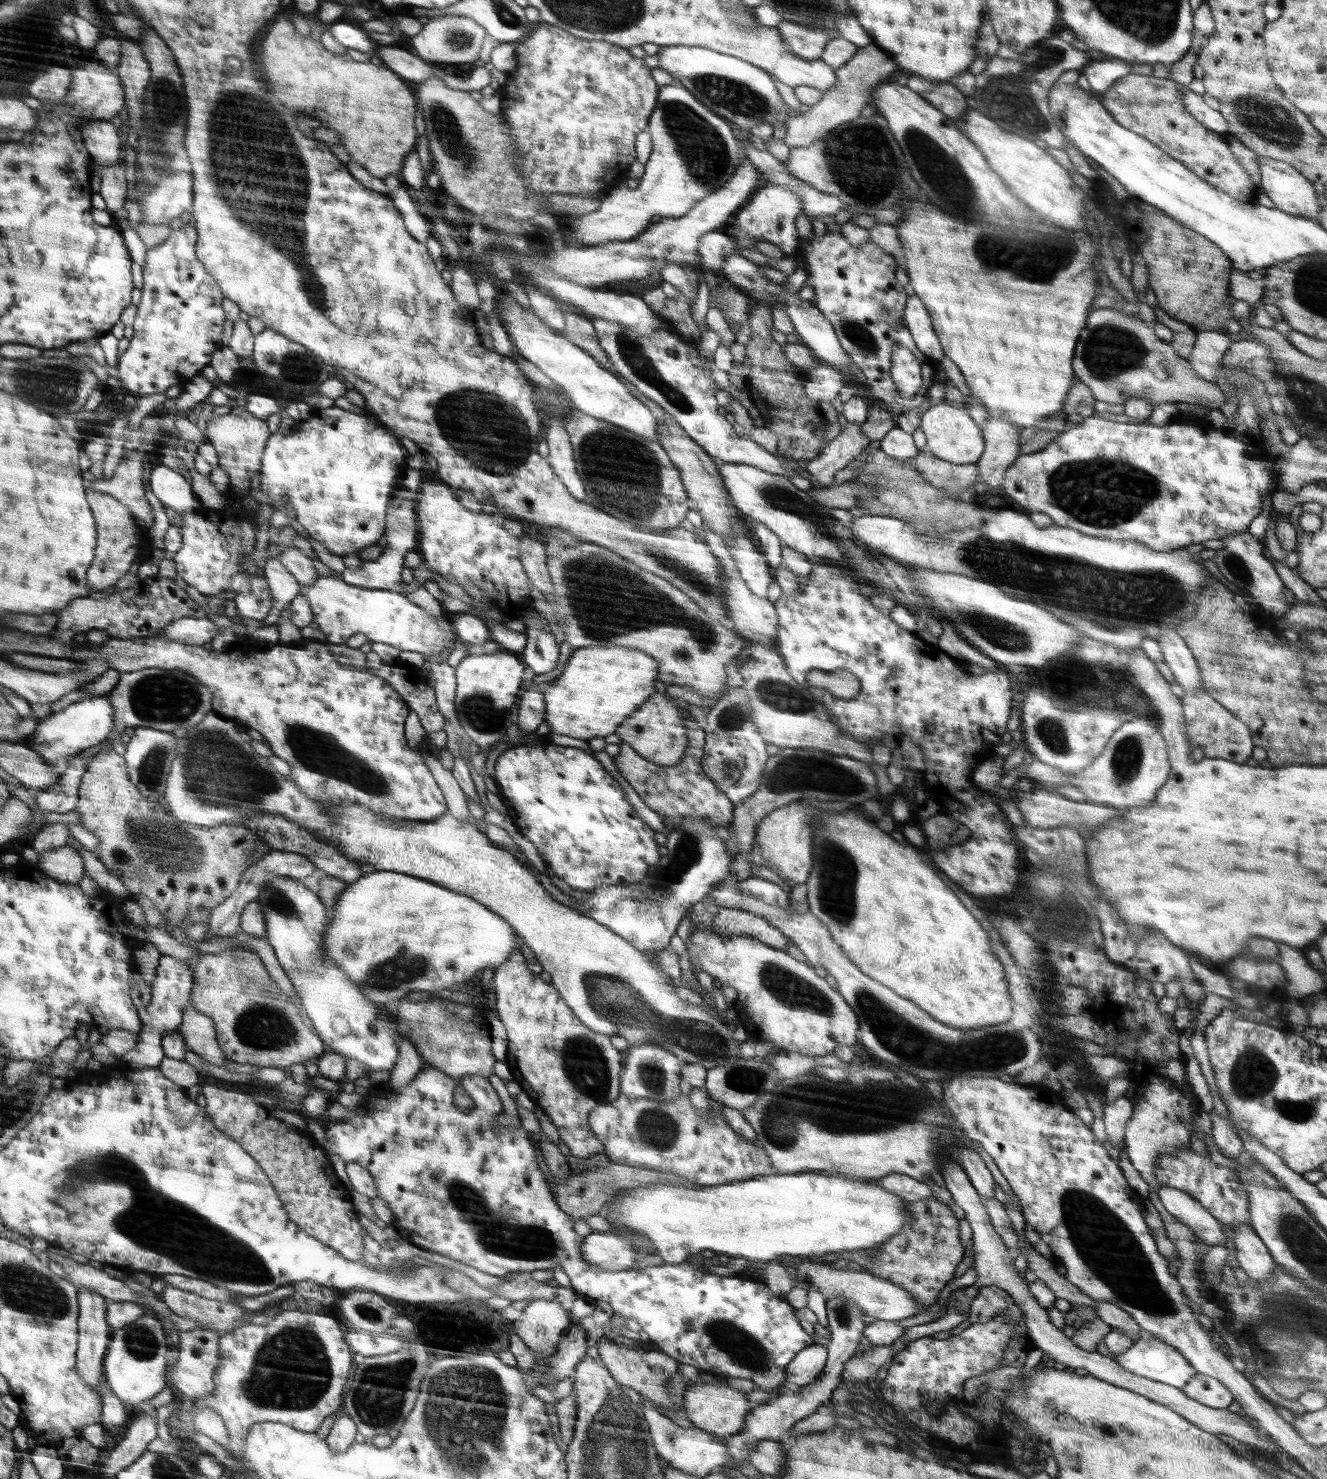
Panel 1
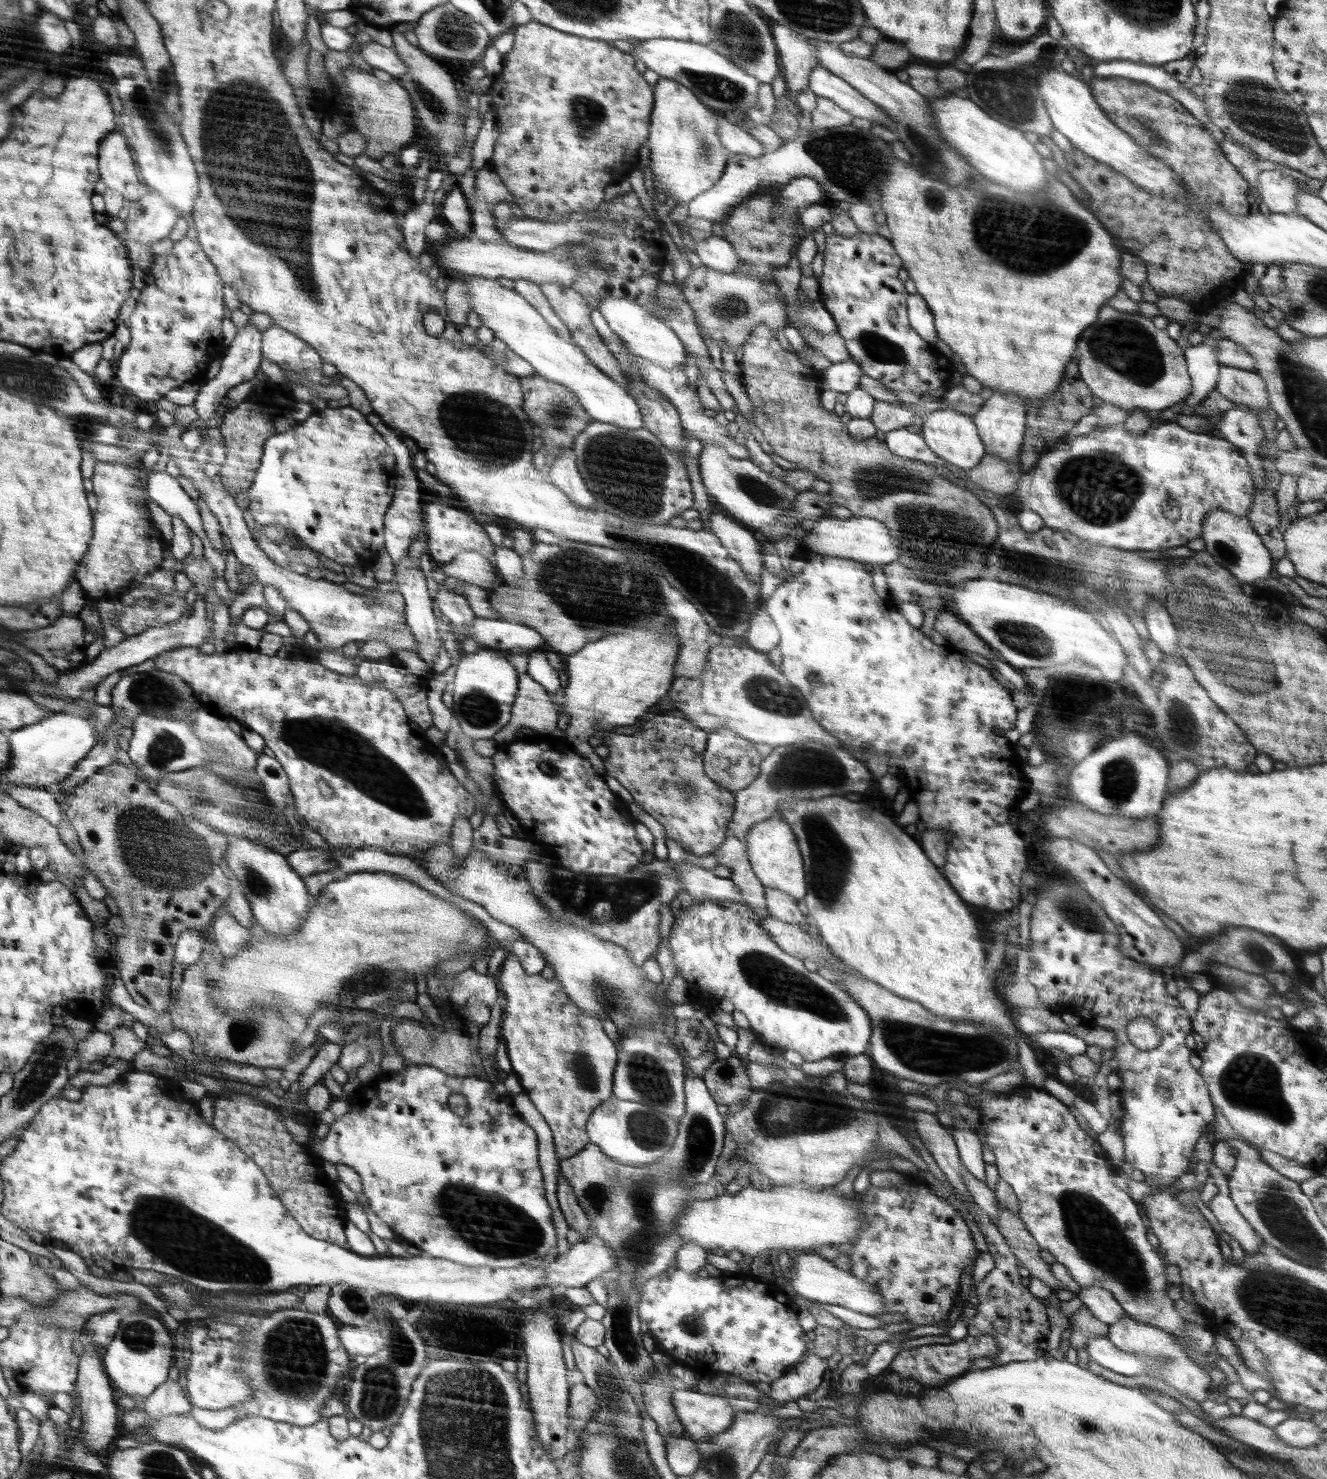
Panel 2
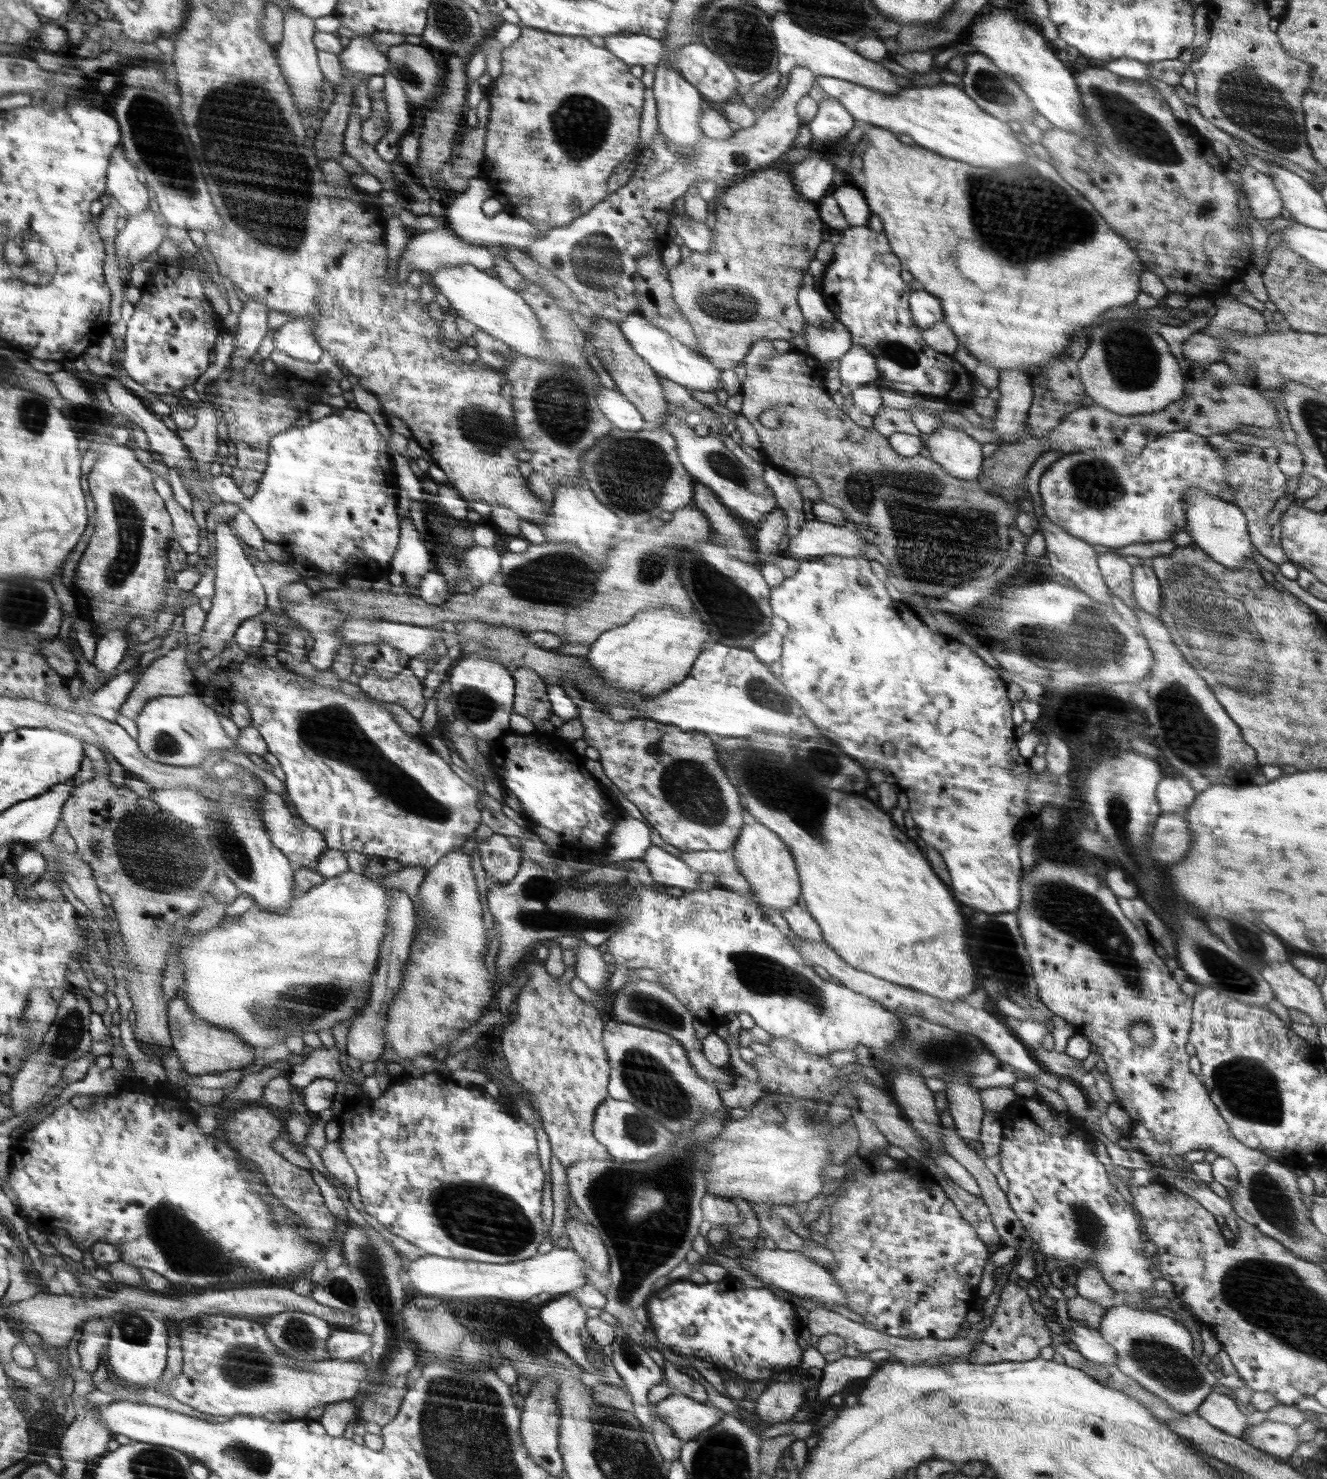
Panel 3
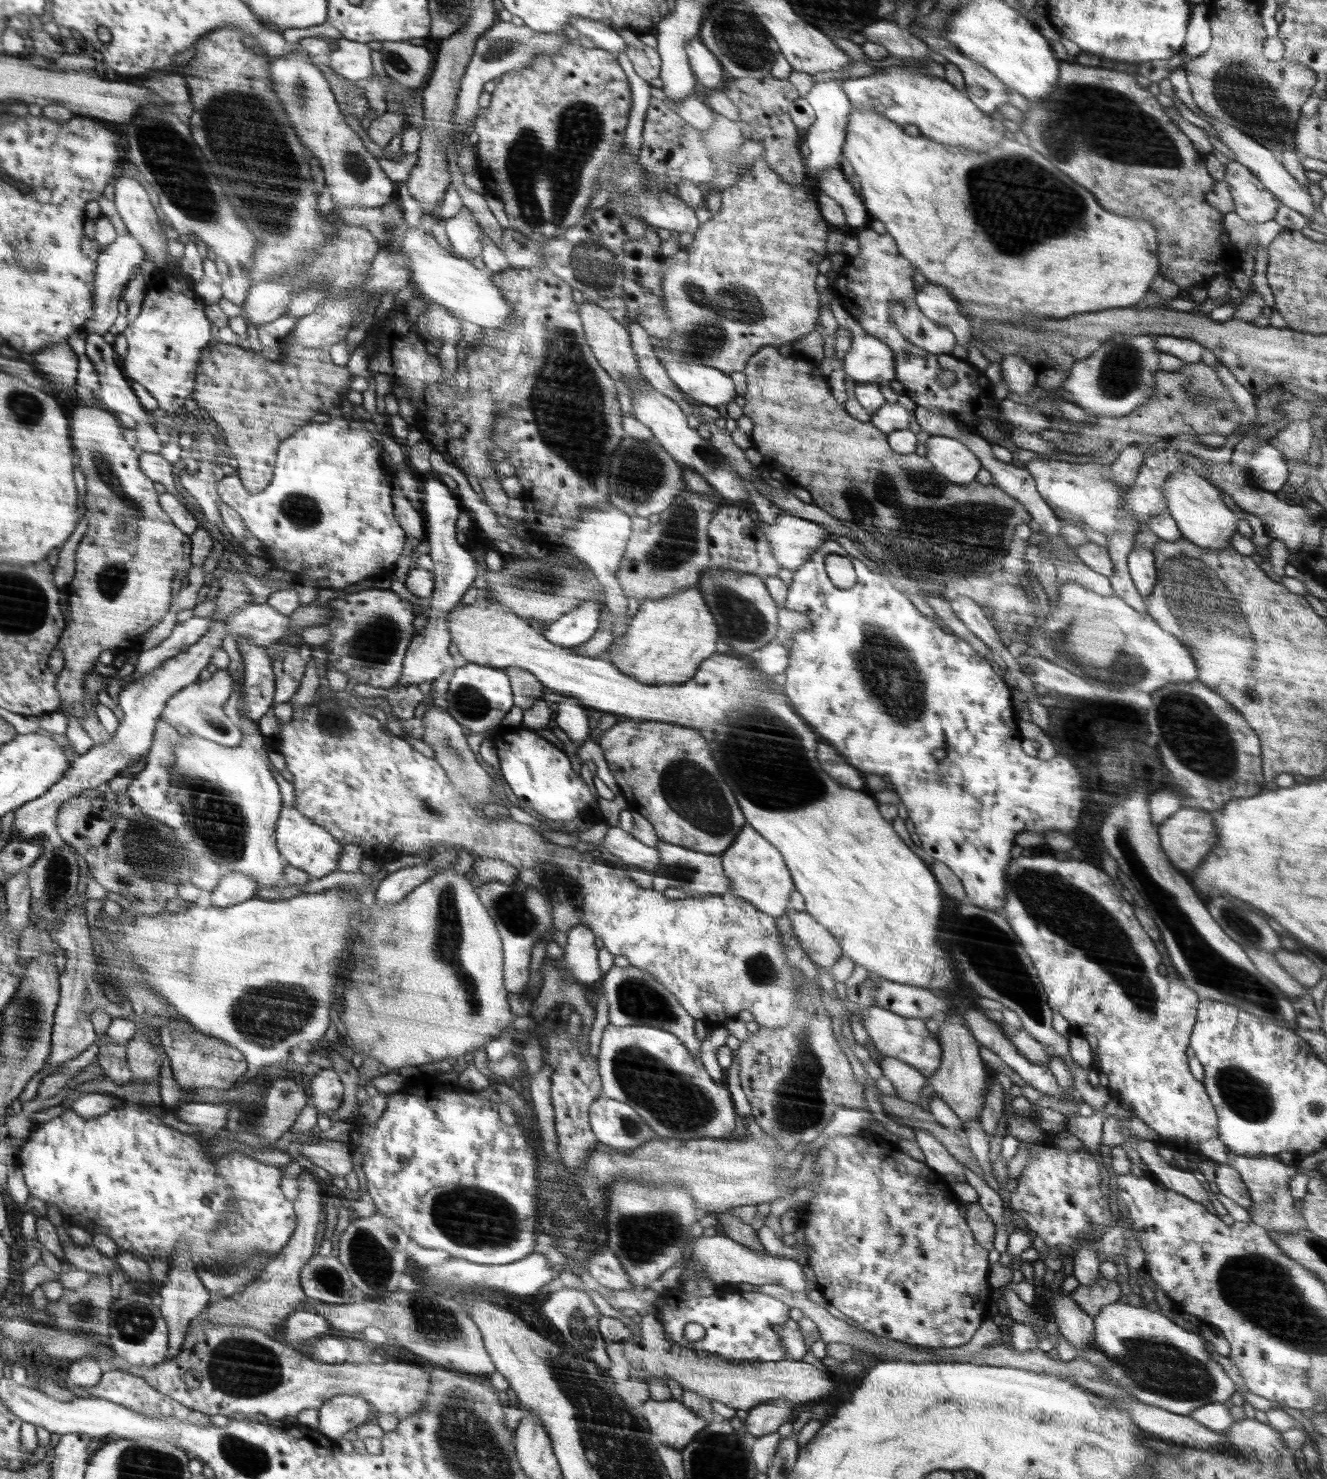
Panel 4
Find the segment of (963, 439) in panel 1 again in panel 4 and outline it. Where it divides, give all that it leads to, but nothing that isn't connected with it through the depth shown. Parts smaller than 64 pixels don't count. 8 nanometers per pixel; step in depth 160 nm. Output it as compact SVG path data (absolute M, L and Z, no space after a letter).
M931 436L926 442L925 457L933 468L950 482L962 485L974 482L981 462L958 439L948 436Z

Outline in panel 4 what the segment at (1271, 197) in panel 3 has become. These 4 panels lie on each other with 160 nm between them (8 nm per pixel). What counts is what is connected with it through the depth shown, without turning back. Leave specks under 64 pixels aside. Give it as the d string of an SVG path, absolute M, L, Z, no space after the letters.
M1231 161L1226 165L1226 182L1235 204L1233 210L1242 220L1262 224L1275 219L1278 201L1246 166Z

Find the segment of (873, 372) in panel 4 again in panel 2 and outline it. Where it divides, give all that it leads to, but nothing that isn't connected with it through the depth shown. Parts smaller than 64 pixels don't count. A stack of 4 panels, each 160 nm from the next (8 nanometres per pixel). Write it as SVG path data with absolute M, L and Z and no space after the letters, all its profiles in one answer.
M852 358L846 362L836 362L821 372L820 388L838 393L850 393L859 388L860 376L862 375L864 375L862 368Z

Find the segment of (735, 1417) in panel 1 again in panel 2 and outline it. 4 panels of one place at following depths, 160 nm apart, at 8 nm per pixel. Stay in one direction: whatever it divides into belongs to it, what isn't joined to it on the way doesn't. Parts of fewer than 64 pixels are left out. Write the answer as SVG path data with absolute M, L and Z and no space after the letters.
M676 1389L672 1393L672 1404L675 1410L675 1414L679 1418L681 1425L685 1428L684 1432L688 1438L693 1441L706 1442L713 1434L724 1432L734 1420L734 1408L730 1406L730 1403L726 1401L727 1398L724 1396L716 1395L713 1390L705 1389Z

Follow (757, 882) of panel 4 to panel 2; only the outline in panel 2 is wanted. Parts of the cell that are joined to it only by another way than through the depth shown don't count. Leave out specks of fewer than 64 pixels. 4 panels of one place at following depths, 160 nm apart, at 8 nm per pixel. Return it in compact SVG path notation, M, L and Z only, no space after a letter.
M772 816L755 824L746 836L746 847L748 847L750 867L763 887L790 894L797 902L805 897L807 885L802 854L798 849L794 830L785 820Z

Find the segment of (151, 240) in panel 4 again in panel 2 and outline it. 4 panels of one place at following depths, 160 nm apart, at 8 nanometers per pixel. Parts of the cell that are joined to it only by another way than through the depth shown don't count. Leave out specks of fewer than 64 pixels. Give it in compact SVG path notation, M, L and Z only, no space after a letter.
M111 132L102 140L98 164L101 166L102 182L106 188L119 192L127 202L137 201L146 196L148 188L140 184L136 164L130 156L126 138L118 132Z

